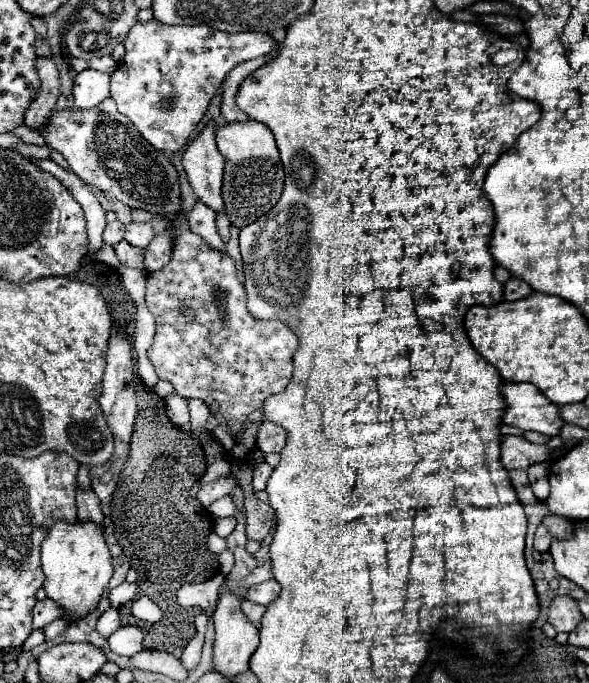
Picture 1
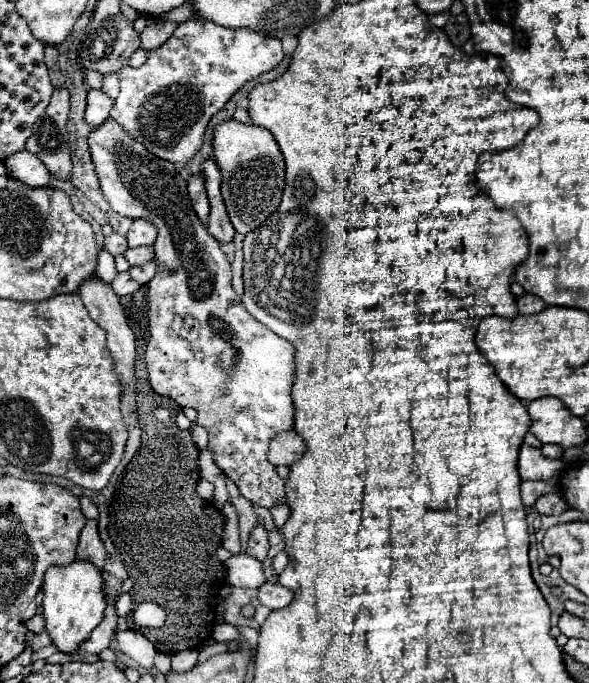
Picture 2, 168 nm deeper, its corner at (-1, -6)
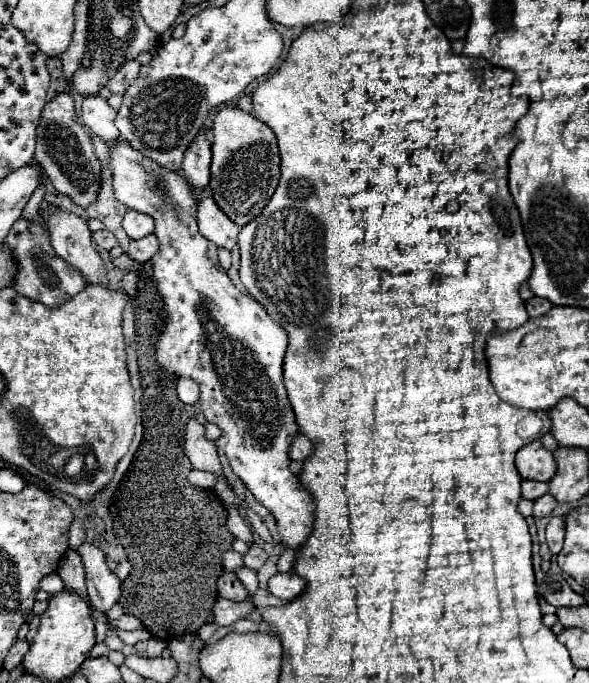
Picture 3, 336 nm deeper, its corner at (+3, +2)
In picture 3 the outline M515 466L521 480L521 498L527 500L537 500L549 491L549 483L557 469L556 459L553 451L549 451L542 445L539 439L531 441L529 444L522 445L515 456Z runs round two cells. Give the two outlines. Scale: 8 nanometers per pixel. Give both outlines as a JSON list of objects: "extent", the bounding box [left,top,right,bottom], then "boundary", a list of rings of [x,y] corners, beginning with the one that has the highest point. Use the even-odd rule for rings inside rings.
[{"extent":[515,439,557,483],"boundary":[[[539,439],[519,448],[515,456],[515,466],[521,478],[549,483],[557,469],[553,451],[546,449]]]},{"extent":[521,480,549,500],"boundary":[[[521,480],[521,498],[527,500],[537,500],[549,491],[549,482],[539,482],[539,480]]]}]

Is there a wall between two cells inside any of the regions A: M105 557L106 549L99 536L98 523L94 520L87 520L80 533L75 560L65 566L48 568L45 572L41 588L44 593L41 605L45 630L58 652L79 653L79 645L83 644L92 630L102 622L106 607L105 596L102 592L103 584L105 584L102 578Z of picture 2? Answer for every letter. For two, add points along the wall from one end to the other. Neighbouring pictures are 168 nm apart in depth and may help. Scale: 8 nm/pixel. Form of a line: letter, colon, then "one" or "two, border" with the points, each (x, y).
A: two, border (75, 559), (88, 561), (102, 571)

